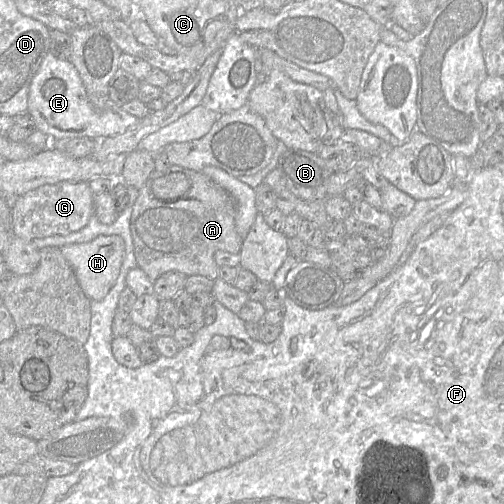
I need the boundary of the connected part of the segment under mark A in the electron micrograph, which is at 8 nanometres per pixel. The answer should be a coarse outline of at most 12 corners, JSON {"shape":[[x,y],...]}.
{"shape":[[154,170],[130,220],[137,267],[215,281],[239,254],[232,196]]}

